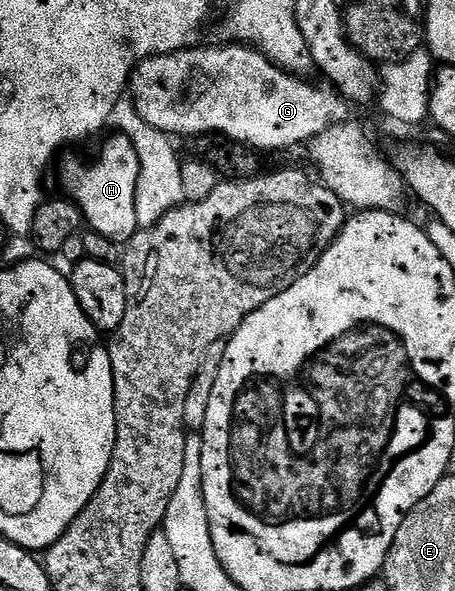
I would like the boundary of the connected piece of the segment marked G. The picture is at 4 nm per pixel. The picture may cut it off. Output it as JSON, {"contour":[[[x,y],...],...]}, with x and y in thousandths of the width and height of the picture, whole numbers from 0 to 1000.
{"contour":[[[501,73],[488,83],[418,80],[389,90],[323,96],[301,105],[284,134],[281,156],[292,166],[301,191],[352,225],[398,232],[433,232],[440,225],[488,225],[512,242],[556,255],[574,252],[635,252],[642,245],[668,247],[688,234],[730,215],[769,203],[769,173],[747,157],[712,142],[686,144],[659,129],[615,117],[589,103],[580,90],[538,73]]]}

